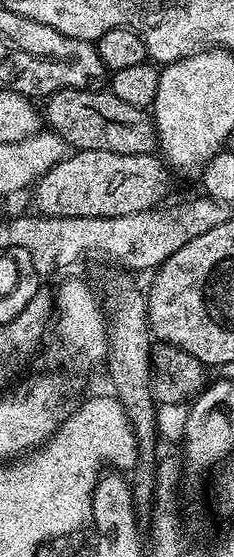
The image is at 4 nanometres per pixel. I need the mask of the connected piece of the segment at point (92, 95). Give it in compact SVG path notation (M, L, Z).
M99 89L59 90L47 95L45 106L42 106L42 118L51 133L64 139L69 147L76 150L101 150L102 152L118 152L119 154L150 154L157 149L156 123L152 121L147 109L125 104L111 92L99 94Z

